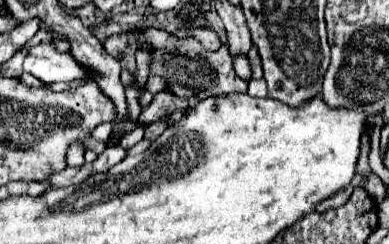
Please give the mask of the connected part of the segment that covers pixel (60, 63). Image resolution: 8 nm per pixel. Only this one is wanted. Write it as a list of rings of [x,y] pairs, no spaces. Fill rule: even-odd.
[[[41,43],[29,49],[23,63],[23,71],[39,77],[45,83],[53,81],[91,81],[95,73],[91,69],[83,69],[71,53],[59,53],[51,43]]]

